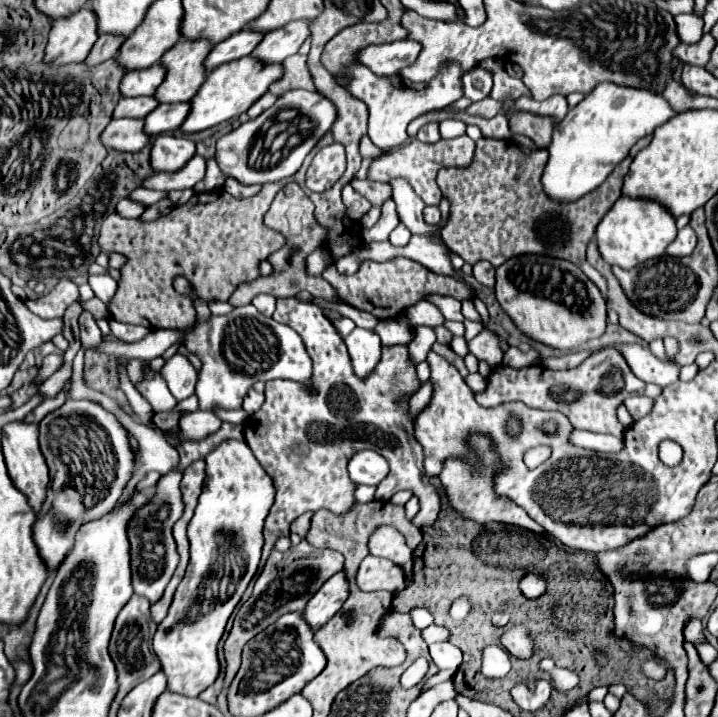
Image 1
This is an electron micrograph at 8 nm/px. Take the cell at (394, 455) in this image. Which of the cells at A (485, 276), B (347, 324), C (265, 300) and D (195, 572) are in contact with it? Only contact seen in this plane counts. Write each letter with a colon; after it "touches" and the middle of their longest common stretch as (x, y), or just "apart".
A: apart
B: touches (337, 331)
C: touches (275, 308)
D: touches (272, 484)

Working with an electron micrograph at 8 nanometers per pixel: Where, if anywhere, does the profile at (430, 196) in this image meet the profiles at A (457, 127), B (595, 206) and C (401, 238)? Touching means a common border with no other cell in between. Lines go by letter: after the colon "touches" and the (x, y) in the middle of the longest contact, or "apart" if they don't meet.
A: touches (453, 137)
B: touches (452, 167)
C: apart

